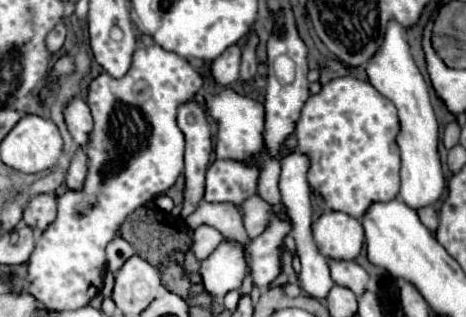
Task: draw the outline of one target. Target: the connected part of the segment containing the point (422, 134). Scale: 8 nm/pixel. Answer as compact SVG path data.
M391 20L385 30L385 40L377 48L377 52L371 56L371 60L365 64L365 72L369 76L369 82L385 96L389 98L399 114L399 134L397 134L397 146L401 148L401 200L411 208L423 208L439 200L445 188L441 162L439 162L439 130L437 120L433 114L433 106L429 100L427 82L421 76L411 50L407 42L405 26L401 26L397 20Z

